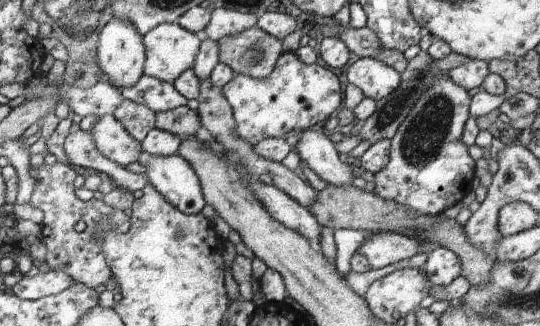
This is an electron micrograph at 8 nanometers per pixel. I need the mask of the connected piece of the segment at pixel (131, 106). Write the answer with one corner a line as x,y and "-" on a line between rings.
129,100
122,101
114,109
113,116
138,143
144,141
156,122
155,112
150,107

